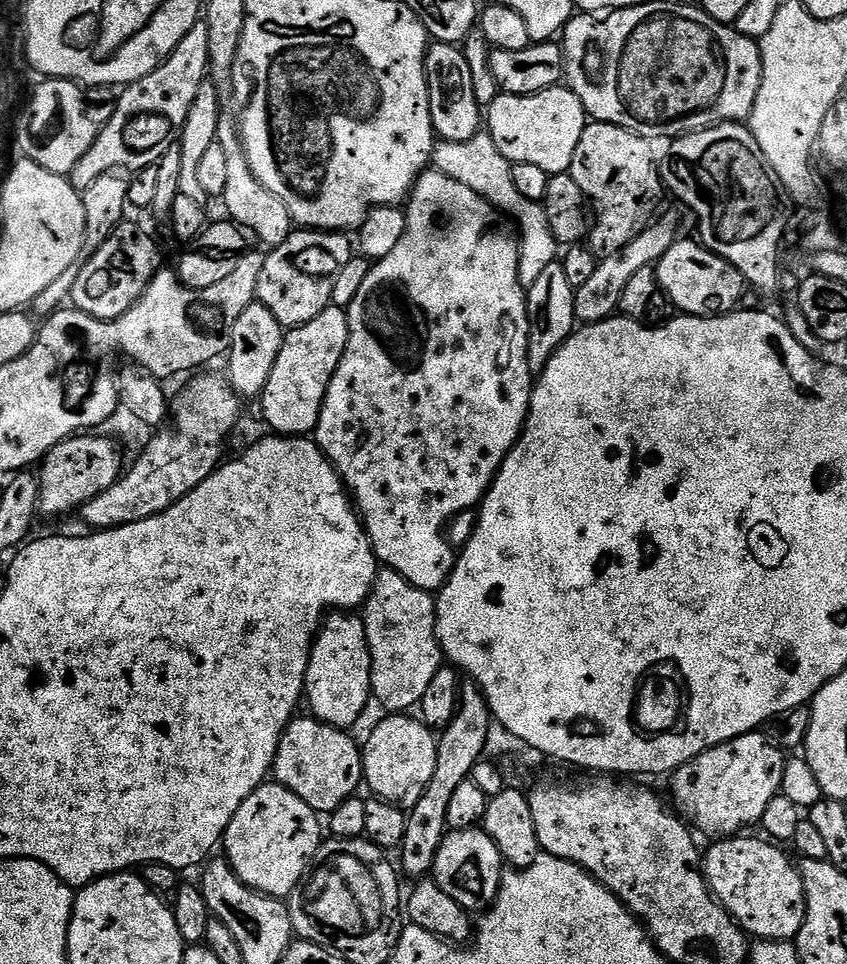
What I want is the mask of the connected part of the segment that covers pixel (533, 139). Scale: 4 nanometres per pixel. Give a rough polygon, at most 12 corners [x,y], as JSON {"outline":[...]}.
{"outline":[[567,86],[501,94],[487,135],[513,165],[571,169],[590,117]]}

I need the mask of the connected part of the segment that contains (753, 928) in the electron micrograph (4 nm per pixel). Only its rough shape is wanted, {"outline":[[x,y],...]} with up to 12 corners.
{"outline":[[748,834],[703,853],[713,896],[749,937],[795,941],[804,880]]}

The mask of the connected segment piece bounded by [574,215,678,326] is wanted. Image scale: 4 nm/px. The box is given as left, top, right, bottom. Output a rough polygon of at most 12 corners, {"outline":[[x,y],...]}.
{"outline":[[662,216],[618,254],[603,257],[576,289],[576,319],[613,319],[622,290],[678,239]]}

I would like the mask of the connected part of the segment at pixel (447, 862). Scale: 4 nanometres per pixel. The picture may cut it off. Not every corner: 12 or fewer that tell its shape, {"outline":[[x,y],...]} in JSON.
{"outline":[[483,827],[451,830],[431,875],[469,913],[506,871]]}

